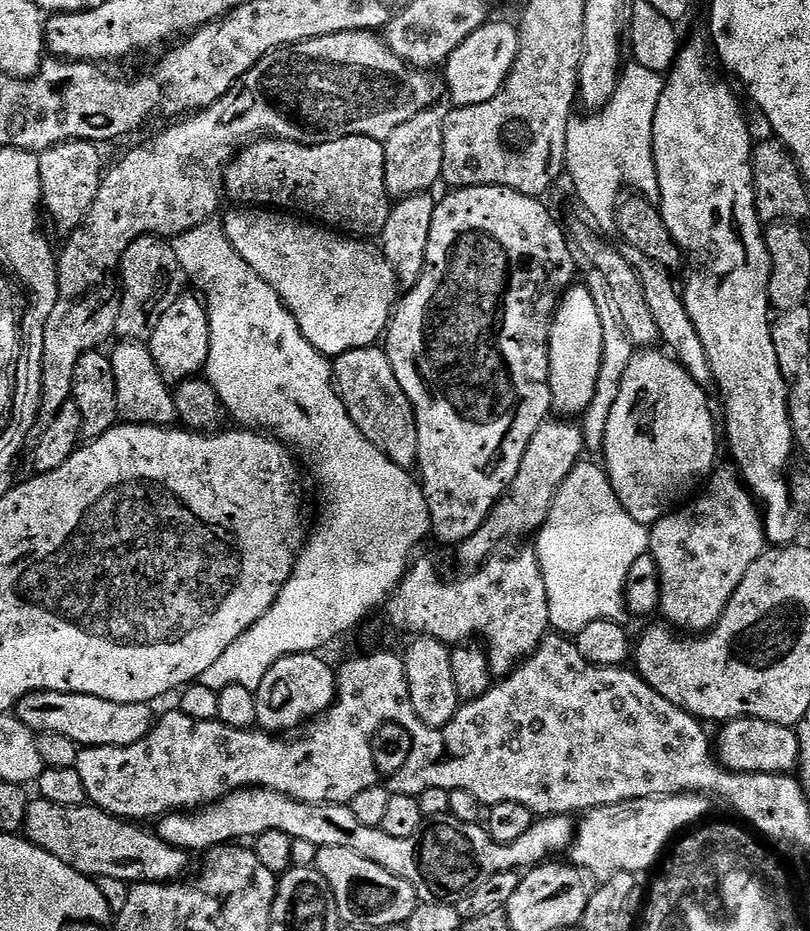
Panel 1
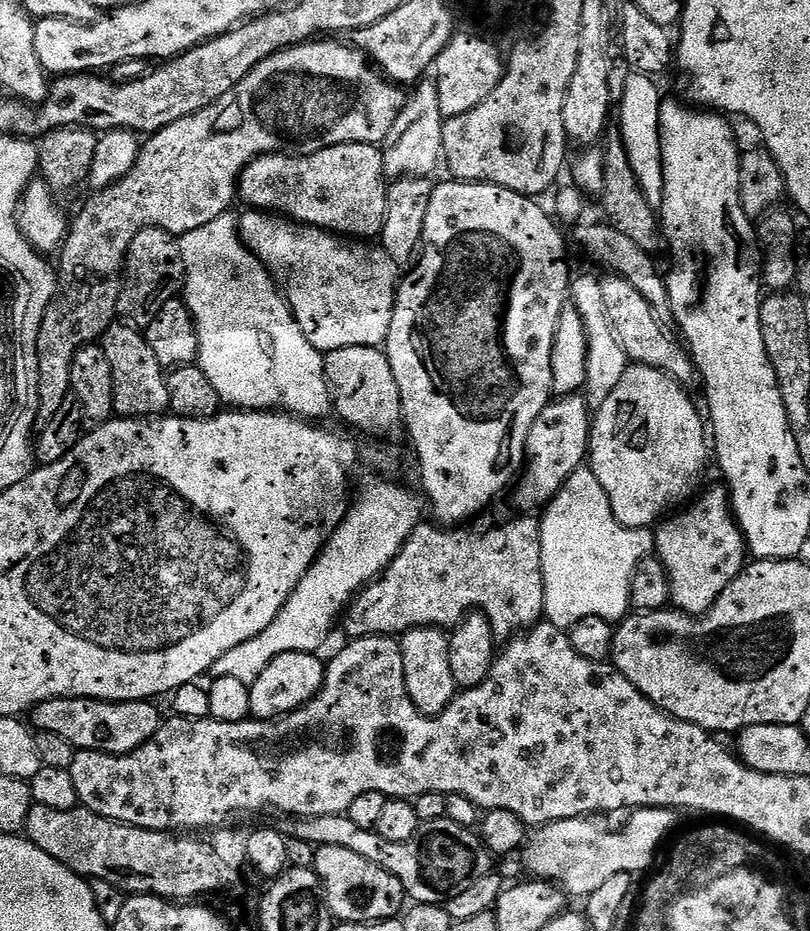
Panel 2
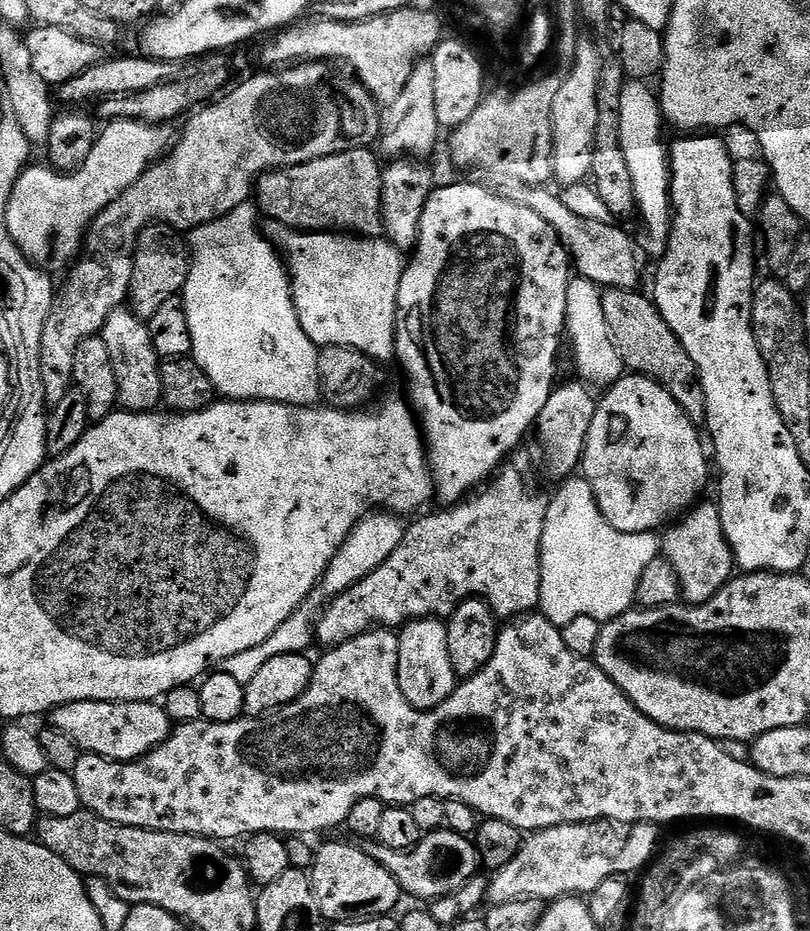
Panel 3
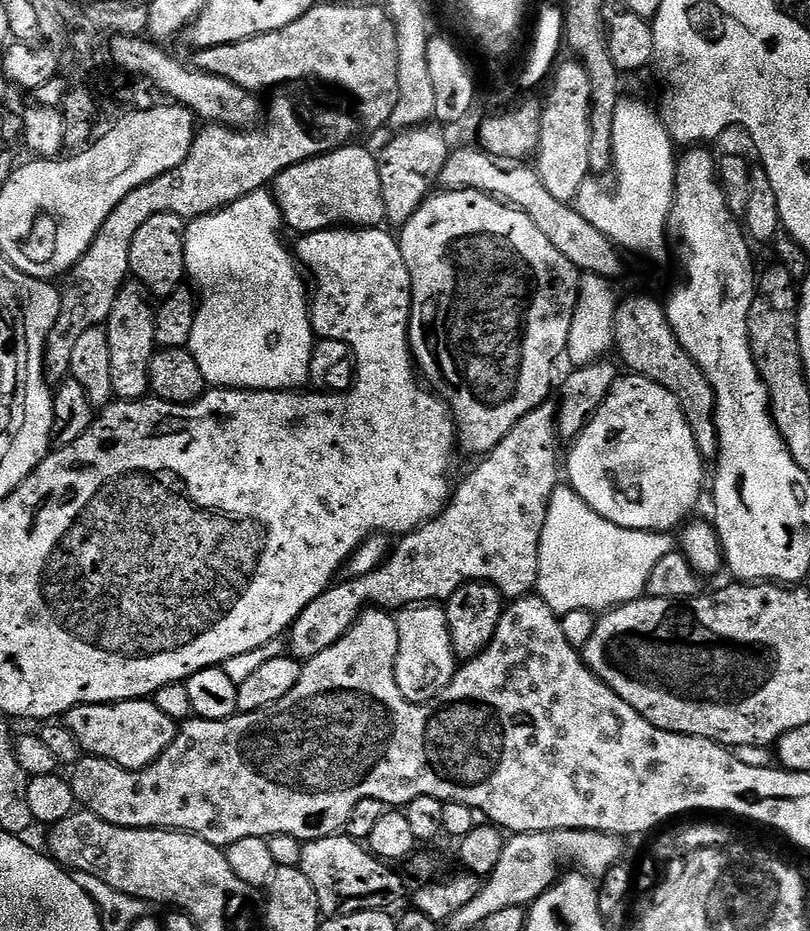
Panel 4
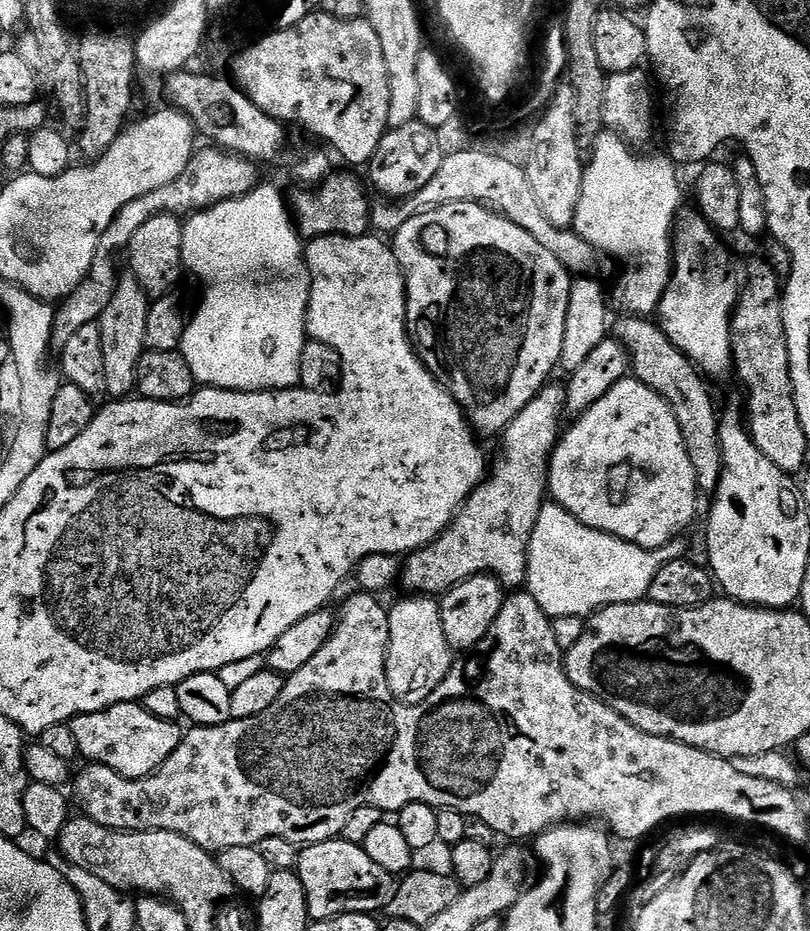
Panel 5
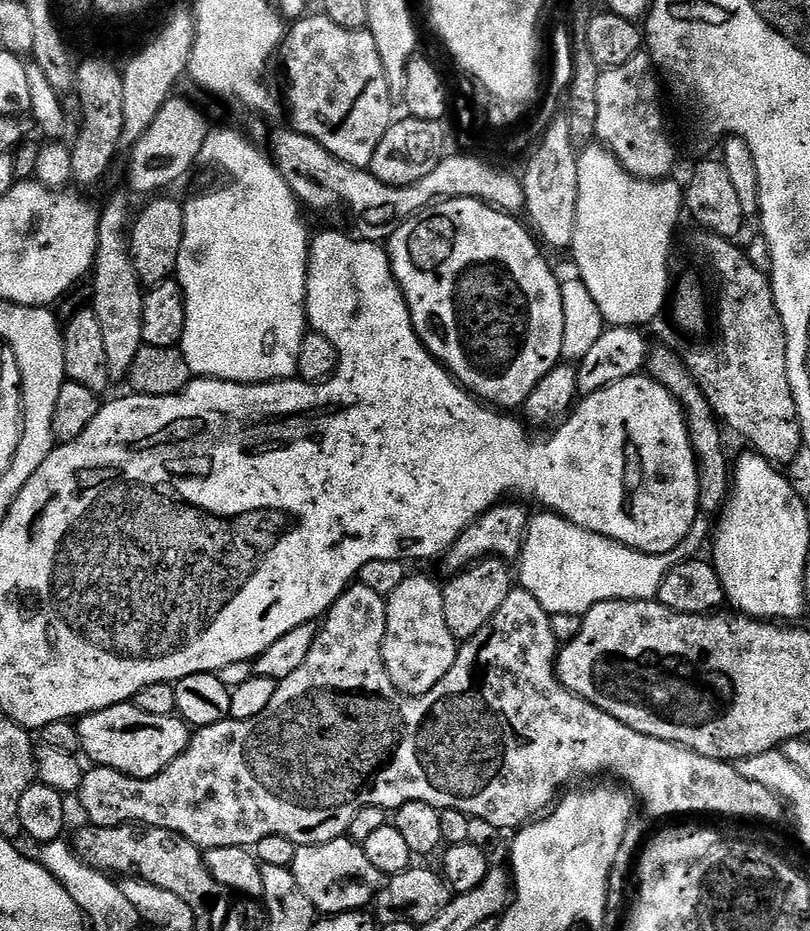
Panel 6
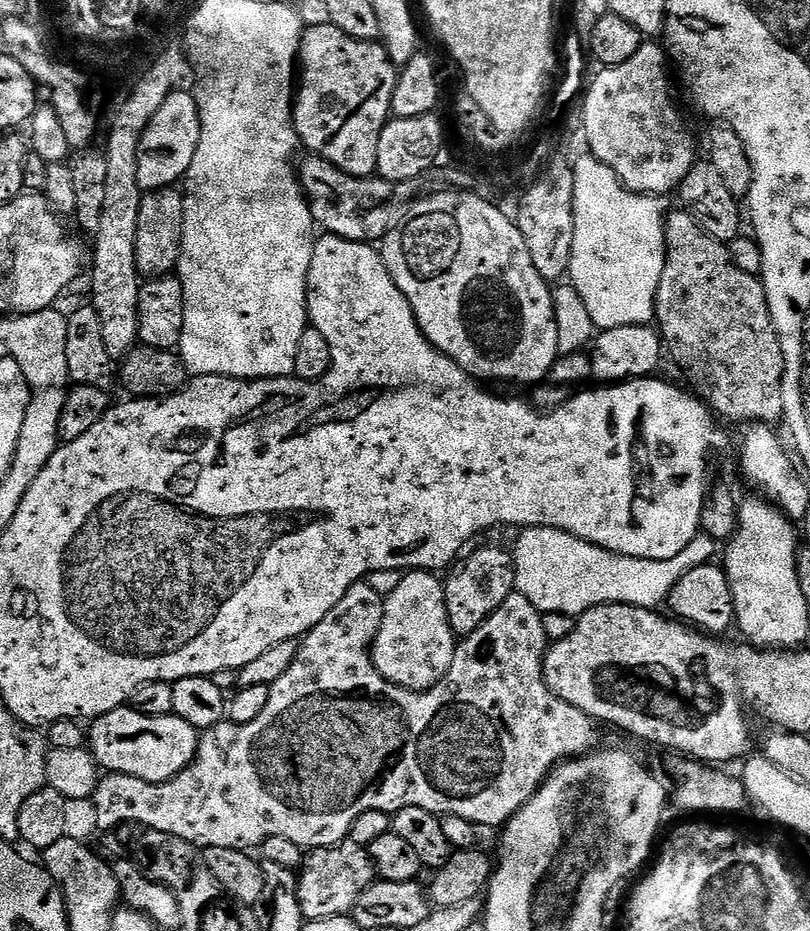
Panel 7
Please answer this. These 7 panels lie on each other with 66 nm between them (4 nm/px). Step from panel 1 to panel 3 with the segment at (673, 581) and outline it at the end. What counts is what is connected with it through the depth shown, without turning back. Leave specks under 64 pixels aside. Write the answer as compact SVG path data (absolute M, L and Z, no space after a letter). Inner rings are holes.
M697 503L691 511L681 515L662 536L663 559L674 566L680 582L680 595L690 604L701 604L714 598L714 594L733 579L736 568L732 547L722 530L720 509L715 503L704 503Z

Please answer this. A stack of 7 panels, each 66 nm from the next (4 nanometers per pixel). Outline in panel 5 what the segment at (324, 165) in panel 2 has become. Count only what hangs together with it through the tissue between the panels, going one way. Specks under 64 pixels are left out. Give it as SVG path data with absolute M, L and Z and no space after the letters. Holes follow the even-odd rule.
M335 172L325 176L318 186L304 190L297 198L296 208L294 204L294 223L301 237L362 236L369 231L370 199L368 200L369 189L365 181L360 181L348 172Z

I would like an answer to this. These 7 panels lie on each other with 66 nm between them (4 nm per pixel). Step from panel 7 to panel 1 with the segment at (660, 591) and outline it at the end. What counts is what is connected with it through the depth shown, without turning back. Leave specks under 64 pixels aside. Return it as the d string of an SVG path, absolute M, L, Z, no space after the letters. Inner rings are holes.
M599 463L576 464L562 482L550 518L546 518L534 540L546 582L551 627L560 634L575 634L590 626L590 622L619 621L620 615L623 617L626 612L626 574L649 551L649 535L649 525L634 522L626 514L607 472Z

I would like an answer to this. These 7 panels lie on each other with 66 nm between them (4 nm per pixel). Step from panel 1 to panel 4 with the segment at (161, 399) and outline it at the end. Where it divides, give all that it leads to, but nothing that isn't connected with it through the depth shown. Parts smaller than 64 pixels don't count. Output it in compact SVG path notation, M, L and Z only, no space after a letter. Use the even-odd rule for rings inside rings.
M122 290L114 302L106 321L110 342L110 382L114 382L113 397L116 400L143 400L149 395L148 367L158 345L154 338L156 314L149 297L143 291Z

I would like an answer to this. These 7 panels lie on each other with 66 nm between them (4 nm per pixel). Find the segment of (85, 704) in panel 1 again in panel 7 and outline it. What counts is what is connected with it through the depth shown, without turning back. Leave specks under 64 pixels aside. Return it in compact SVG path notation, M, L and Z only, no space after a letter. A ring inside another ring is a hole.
M130 706L115 708L91 721L86 744L105 773L126 774L161 784L174 778L196 756L198 729L176 715L147 716Z

